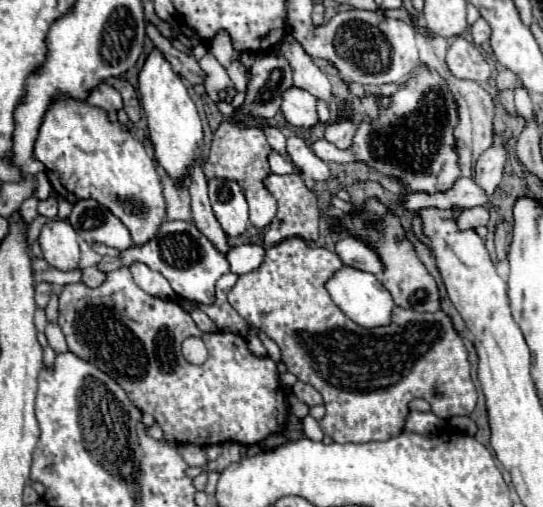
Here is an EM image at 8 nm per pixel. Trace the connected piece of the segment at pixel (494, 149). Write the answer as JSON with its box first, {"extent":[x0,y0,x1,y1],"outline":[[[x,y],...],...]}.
{"extent":[475,143,507,195],"outline":[[[503,143],[491,145],[475,163],[475,183],[481,185],[489,195],[501,183],[503,167],[507,161],[507,147]]]}

